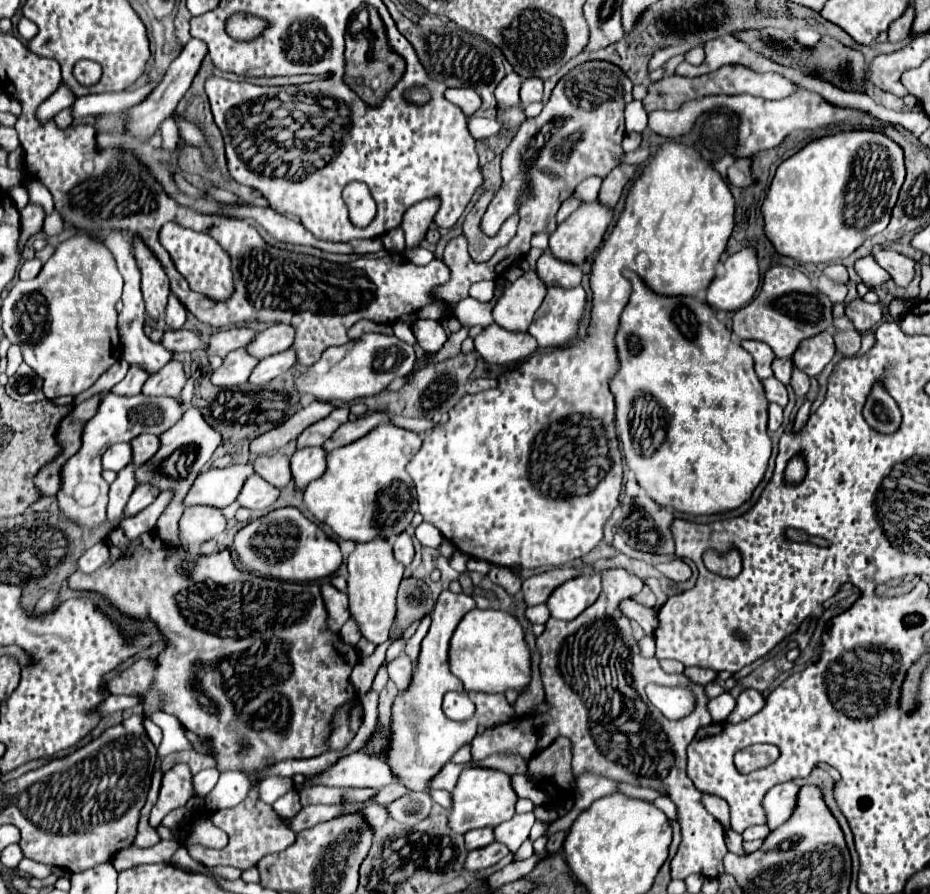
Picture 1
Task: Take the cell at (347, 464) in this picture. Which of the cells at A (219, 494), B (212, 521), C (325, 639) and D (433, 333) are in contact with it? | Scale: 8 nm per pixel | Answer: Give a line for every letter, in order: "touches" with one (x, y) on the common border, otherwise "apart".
A: apart
B: apart
C: apart
D: apart

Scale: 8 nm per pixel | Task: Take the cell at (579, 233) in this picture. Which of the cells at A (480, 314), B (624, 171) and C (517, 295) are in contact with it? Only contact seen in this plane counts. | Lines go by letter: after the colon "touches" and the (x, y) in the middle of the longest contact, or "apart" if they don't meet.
A: apart
B: touches (603, 204)
C: apart

